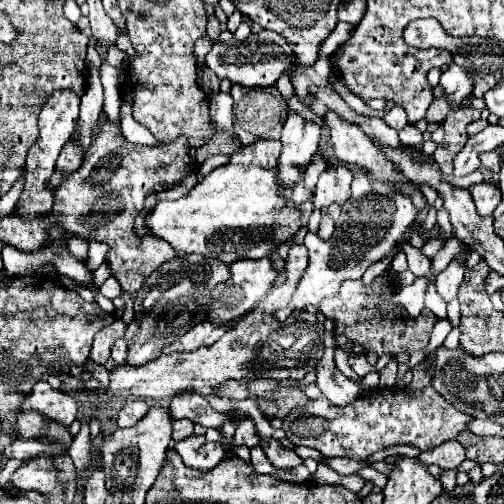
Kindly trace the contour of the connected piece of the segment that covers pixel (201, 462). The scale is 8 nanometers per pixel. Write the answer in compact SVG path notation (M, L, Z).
M196 434L178 442L174 450L182 456L188 468L194 468L200 472L210 472L212 468L216 468L226 458L226 454L238 456L242 460L250 460L248 446L234 446L234 444L226 446L224 442L210 442L206 440L206 436L196 436Z

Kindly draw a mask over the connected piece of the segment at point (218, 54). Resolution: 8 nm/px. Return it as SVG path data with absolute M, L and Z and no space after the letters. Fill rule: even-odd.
M260 30L256 34L250 34L248 40L230 40L230 42L216 42L212 50L206 56L206 66L218 76L228 78L230 82L242 84L242 86L258 86L258 88L270 88L274 86L282 76L290 76L298 64L298 56L292 50L292 46L276 32Z

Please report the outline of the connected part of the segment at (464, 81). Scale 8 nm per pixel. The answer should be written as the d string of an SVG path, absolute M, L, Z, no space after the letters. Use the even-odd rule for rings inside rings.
M450 64L440 78L440 86L444 90L444 98L448 100L450 108L460 106L460 102L464 100L464 96L472 94L472 80L468 76L468 72L464 72L464 68Z

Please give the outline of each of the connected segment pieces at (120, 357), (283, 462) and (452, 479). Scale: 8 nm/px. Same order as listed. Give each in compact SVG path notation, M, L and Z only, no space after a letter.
M116 340L116 344L112 346L112 360L116 362L116 366L122 366L126 362L126 352L128 352L126 340Z
M266 440L266 442L262 442L262 450L266 452L266 456L268 456L268 460L272 462L274 468L292 470L294 466L302 464L302 458L293 449L286 450L286 448L282 448L278 440Z
M444 470L440 482L442 482L444 492L446 492L446 494L452 494L454 488L456 488L456 470Z

